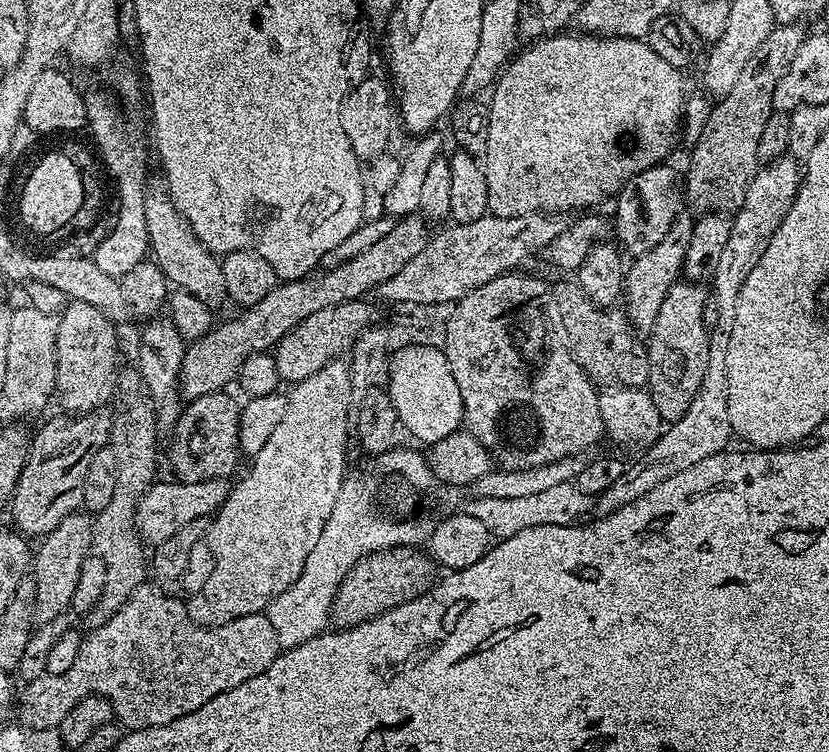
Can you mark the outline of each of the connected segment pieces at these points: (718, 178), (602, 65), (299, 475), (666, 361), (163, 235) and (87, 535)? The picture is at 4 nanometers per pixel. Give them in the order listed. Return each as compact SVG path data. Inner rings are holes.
M777 24L770 34L766 34L766 42L754 50L734 86L715 101L712 113L705 118L688 160L688 188L686 184L687 195L689 192L692 196L704 196L705 209L735 205L738 198L746 194L756 169L761 167L758 138L766 127L766 118L770 118L774 111L774 90L788 73L798 50L806 43L802 29L800 24Z
M553 34L543 37L535 42L527 45L525 52L520 52L511 57L508 63L504 65L501 73L496 78L494 87L491 89L490 103L488 104L488 137L486 138L486 150L482 157L482 167L486 174L486 186L488 187L488 210L491 215L501 216L502 218L510 218L518 216L522 212L535 212L537 210L551 210L556 214L568 212L571 208L584 208L580 210L588 210L591 204L596 204L599 200L615 197L616 193L624 186L624 181L629 180L631 176L638 175L642 170L651 168L654 164L667 161L669 158L668 151L672 148L672 143L676 140L676 127L680 124L680 107L684 104L684 84L680 81L681 73L674 67L670 66L670 62L658 58L658 54L654 54L654 50L650 50L650 46L644 40L631 40L630 38L618 38L617 36L597 36L595 34L575 34L576 36L564 36L568 34Z
M344 358L329 360L326 366L322 366L322 370L318 370L318 374L310 374L310 378L299 381L293 388L296 389L288 396L286 414L282 414L282 422L278 422L278 426L274 426L274 434L270 434L266 446L262 446L262 450L258 450L258 454L251 457L249 464L252 465L249 466L248 473L237 484L231 485L228 497L224 500L222 507L211 517L202 539L194 546L194 550L190 550L190 566L186 577L186 593L188 592L186 603L190 618L196 624L215 626L243 616L263 613L274 597L282 594L294 582L298 582L298 578L306 566L306 558L310 558L310 550L314 550L318 537L322 534L322 526L326 526L326 518L330 518L330 510L334 510L334 502L338 502L338 490L346 475L344 443L350 440L350 413L354 408L348 360Z
M687 278L670 286L670 294L662 301L658 309L658 319L654 326L647 329L646 347L648 350L648 383L646 391L652 396L654 406L658 410L661 421L680 420L686 410L690 410L690 402L694 402L694 394L698 394L698 386L708 365L708 346L710 333L704 325L704 308L710 299L710 292L700 282Z
M149 179L145 183L144 214L151 259L163 270L168 281L179 291L194 294L194 298L206 302L208 308L219 309L219 304L228 300L228 291L226 282L222 279L222 266L217 253L208 249L182 218L178 206L174 206L170 198L167 183L163 179Z
M77 510L71 512L54 530L50 530L39 541L40 549L35 549L34 559L30 564L31 579L36 582L36 618L39 622L50 622L50 618L65 615L72 607L74 589L78 582L78 573L82 562L93 551L91 515Z

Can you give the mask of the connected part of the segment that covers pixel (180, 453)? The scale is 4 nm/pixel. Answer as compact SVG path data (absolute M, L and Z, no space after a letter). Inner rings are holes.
M221 390L193 396L183 405L172 432L172 445L168 448L168 460L172 463L172 472L182 484L223 480L231 477L236 468L236 459L241 459L240 450L240 413L241 401L227 396Z

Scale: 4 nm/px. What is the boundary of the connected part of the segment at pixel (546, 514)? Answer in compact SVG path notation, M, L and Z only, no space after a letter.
M565 482L562 486L553 486L541 490L539 494L529 494L523 498L482 498L469 499L466 512L478 518L493 537L503 538L518 534L530 526L566 526L583 521L584 516L593 511L593 497L582 494L575 482Z

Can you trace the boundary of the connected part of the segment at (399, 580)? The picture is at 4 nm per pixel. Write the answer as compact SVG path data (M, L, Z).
M387 548L385 552L374 552L359 560L348 571L338 586L338 594L332 603L331 623L337 629L354 626L396 608L427 592L434 583L433 561L420 550L412 548Z

